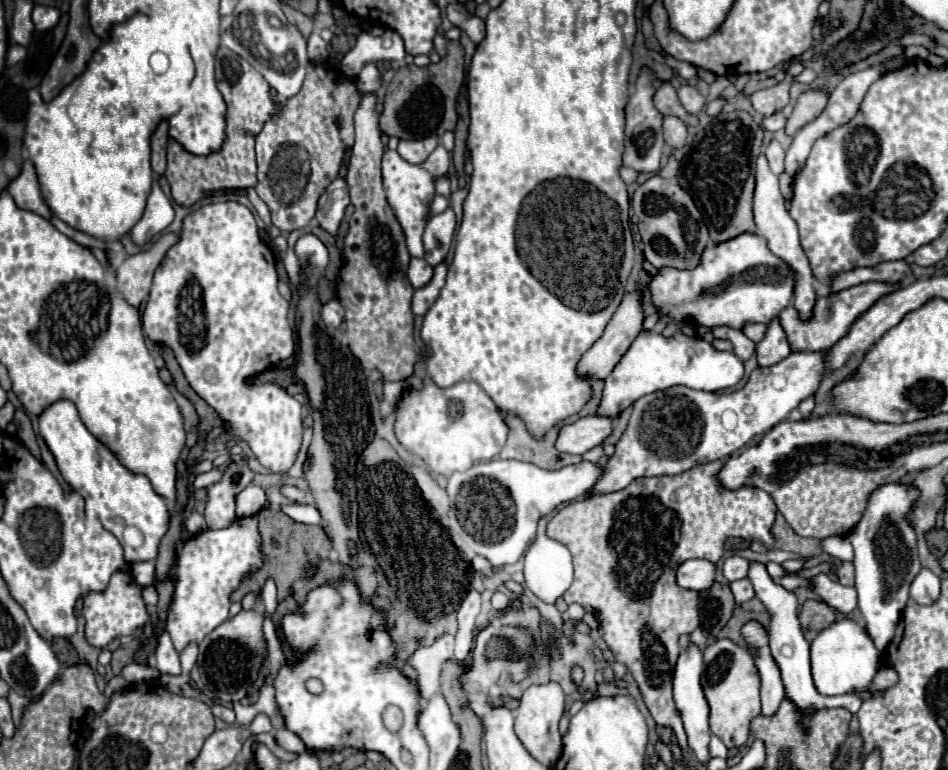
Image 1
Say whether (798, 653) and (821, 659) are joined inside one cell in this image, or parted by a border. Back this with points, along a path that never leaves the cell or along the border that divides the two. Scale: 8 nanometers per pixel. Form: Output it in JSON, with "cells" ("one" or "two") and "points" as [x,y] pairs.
{"cells":"two","points":[[810,644],[811,673],[818,692],[824,696],[854,693],[863,701]]}

